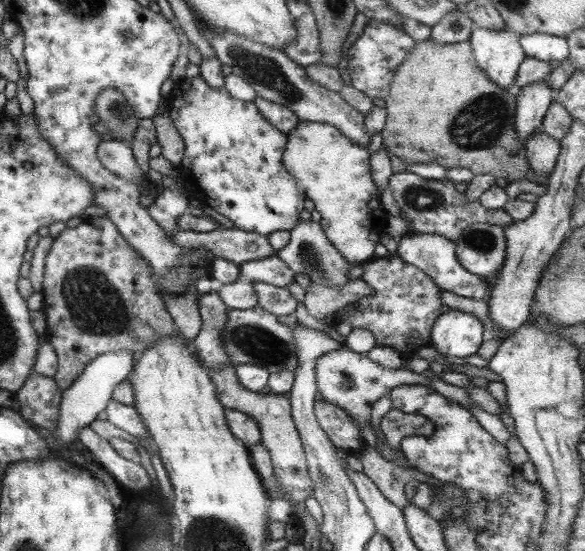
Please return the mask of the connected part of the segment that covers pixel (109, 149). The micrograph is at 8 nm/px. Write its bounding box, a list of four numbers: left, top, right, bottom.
[96,139,148,191]

